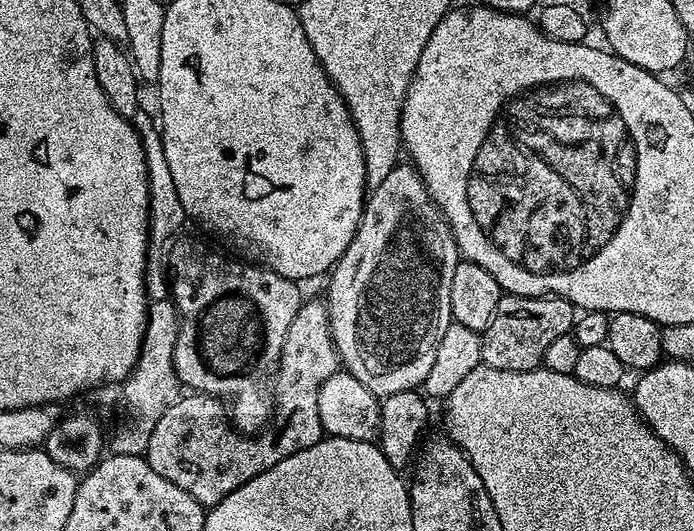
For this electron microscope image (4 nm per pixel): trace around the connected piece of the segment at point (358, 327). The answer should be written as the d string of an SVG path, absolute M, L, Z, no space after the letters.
M400 162L395 168L378 182L378 186L371 189L370 195L364 201L364 213L360 215L360 225L356 228L354 238L350 246L340 255L334 267L331 269L328 280L328 329L332 332L332 347L336 350L339 363L346 371L362 382L362 386L368 387L376 397L383 398L390 394L399 392L411 392L419 389L424 379L430 374L430 366L434 366L434 354L436 353L436 341L438 339L438 327L436 328L436 267L440 264L440 232L428 213L429 208L428 191L420 180L411 163Z

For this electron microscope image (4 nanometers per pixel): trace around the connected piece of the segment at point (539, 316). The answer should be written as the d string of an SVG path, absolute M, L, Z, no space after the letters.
M501 295L498 306L480 338L480 358L489 368L535 372L544 363L546 346L573 331L577 309L561 296Z

